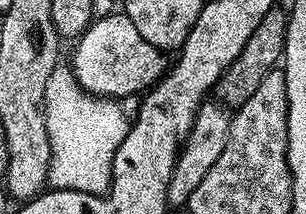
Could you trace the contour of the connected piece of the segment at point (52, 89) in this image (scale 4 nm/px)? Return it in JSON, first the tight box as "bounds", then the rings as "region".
{"bounds":[45,67,130,194],"region":[[[58,67],[47,79],[45,122],[51,143],[48,184],[54,189],[108,194],[113,180],[113,156],[129,134],[130,118],[118,102],[96,96],[78,85],[72,68]]]}

